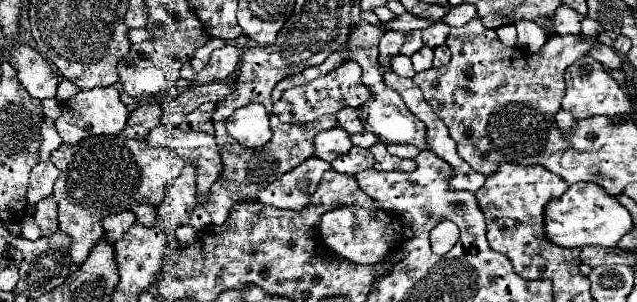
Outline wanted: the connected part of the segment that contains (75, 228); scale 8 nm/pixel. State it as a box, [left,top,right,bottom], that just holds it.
[50,135,184,265]

